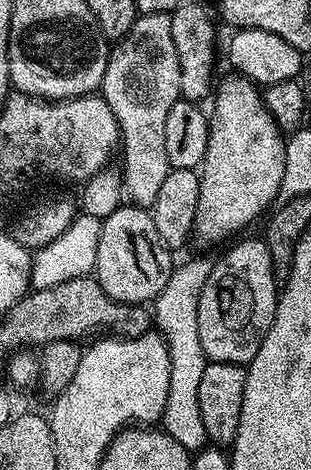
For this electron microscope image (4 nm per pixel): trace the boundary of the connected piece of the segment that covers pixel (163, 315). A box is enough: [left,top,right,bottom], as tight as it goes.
[154,258,212,453]

